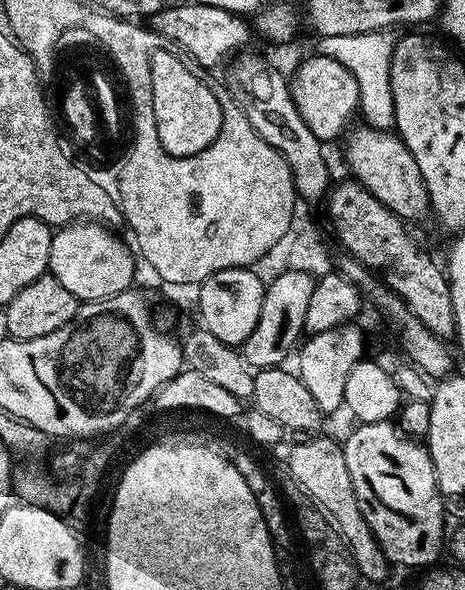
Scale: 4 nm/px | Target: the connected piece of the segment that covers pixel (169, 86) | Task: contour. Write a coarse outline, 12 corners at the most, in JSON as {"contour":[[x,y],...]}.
{"contour":[[163,46],[152,57],[160,135],[184,135],[184,159],[208,152],[214,91]]}

